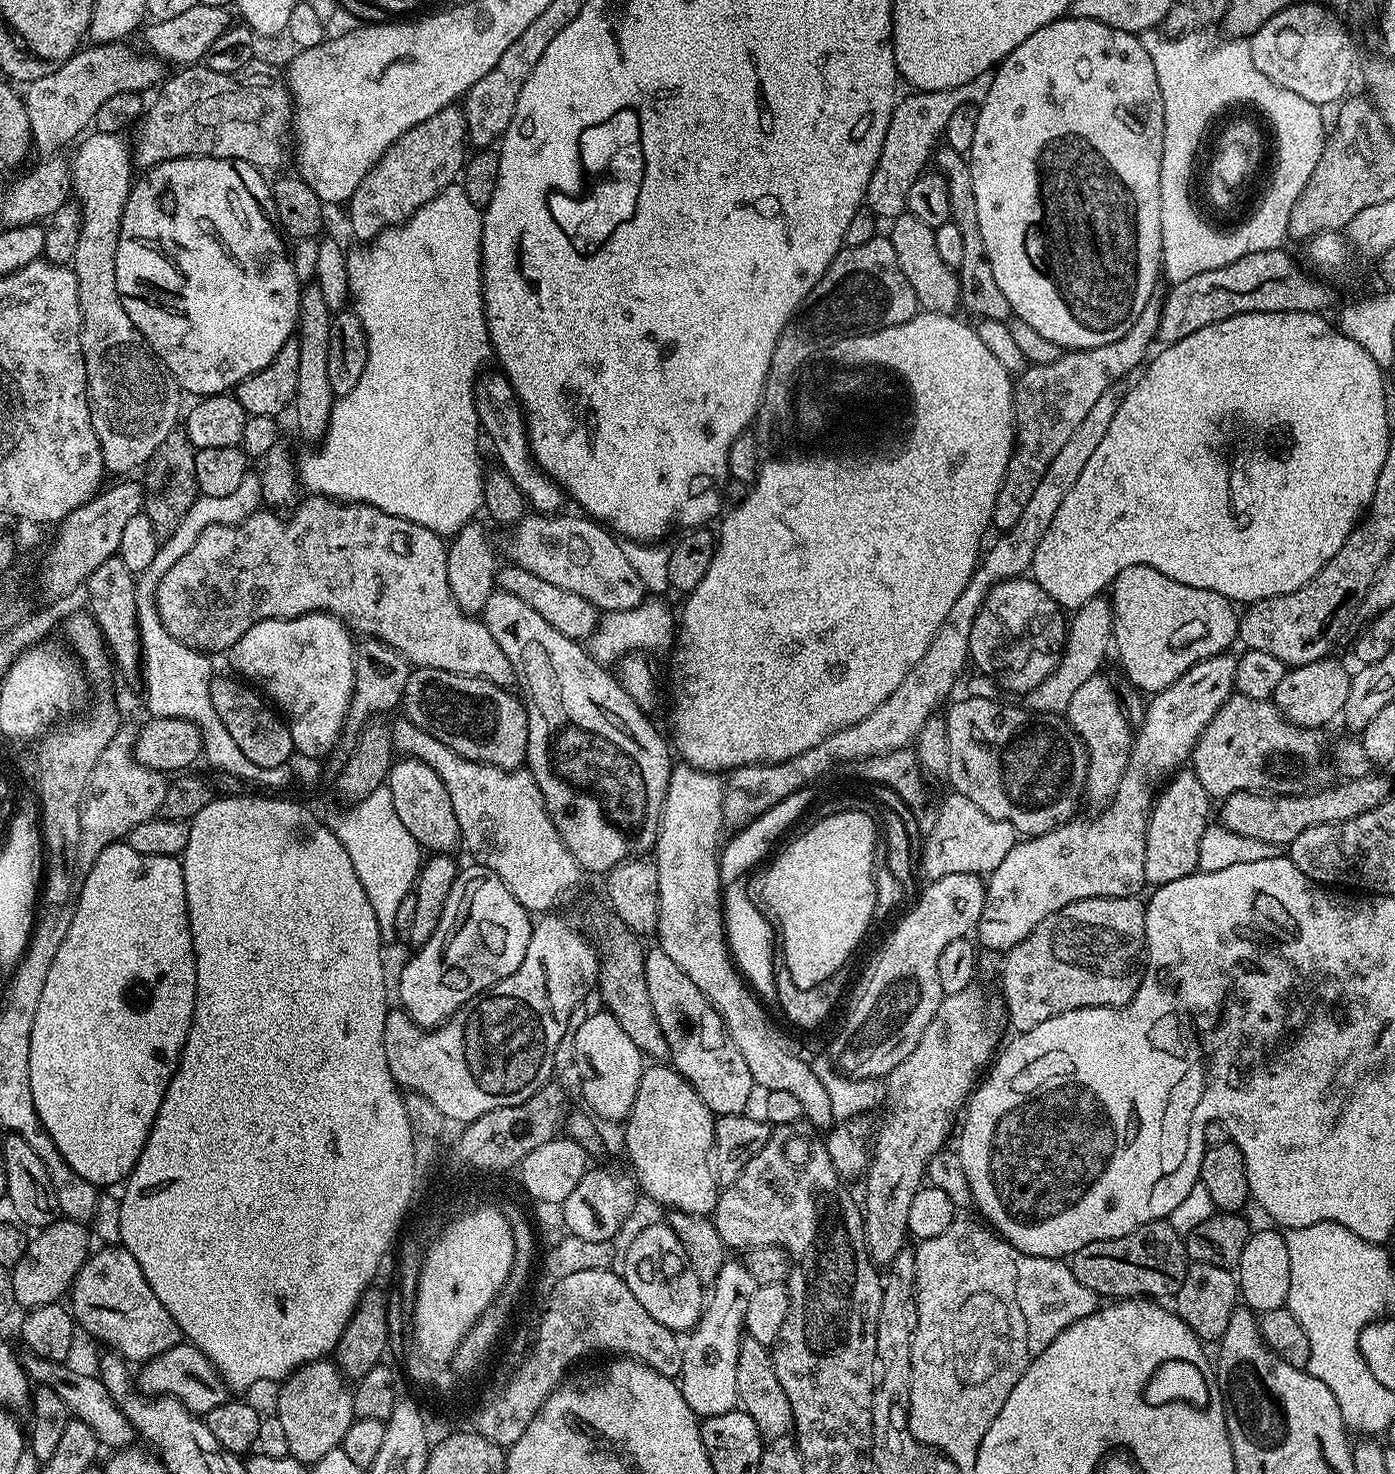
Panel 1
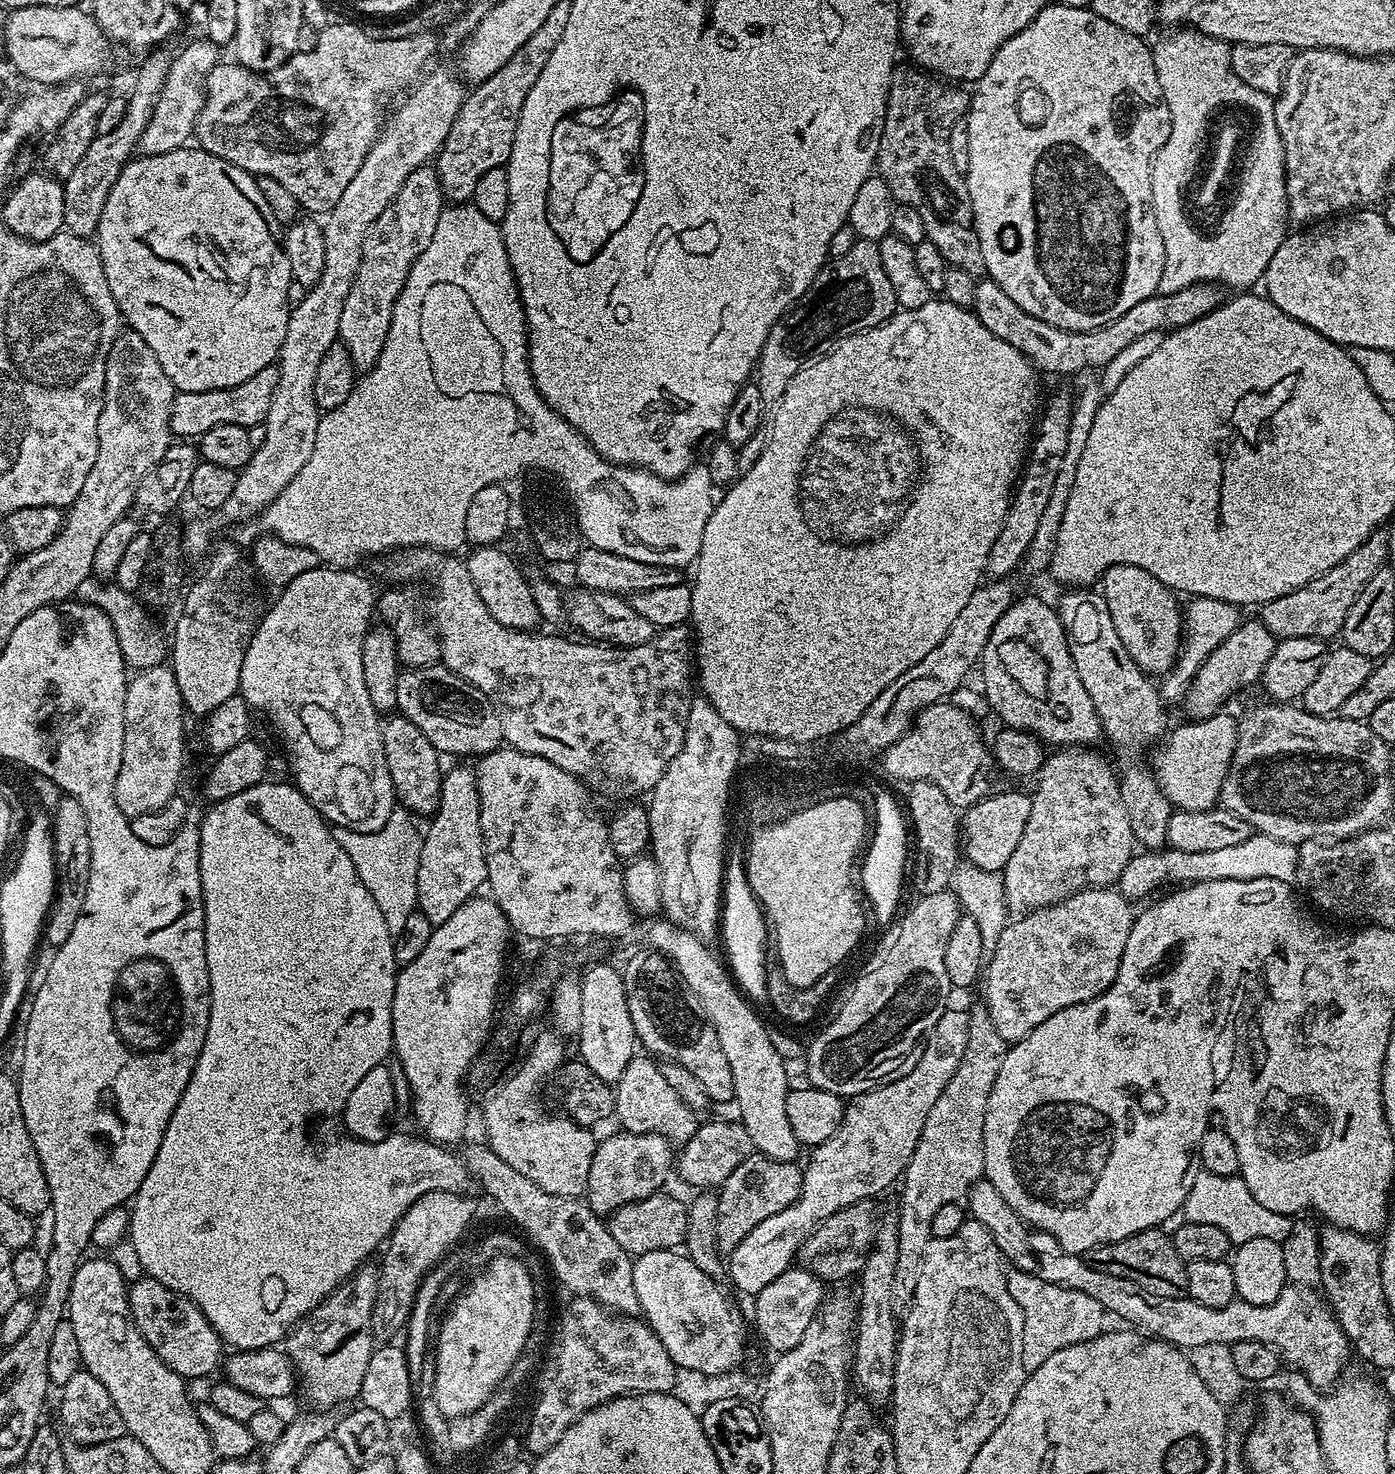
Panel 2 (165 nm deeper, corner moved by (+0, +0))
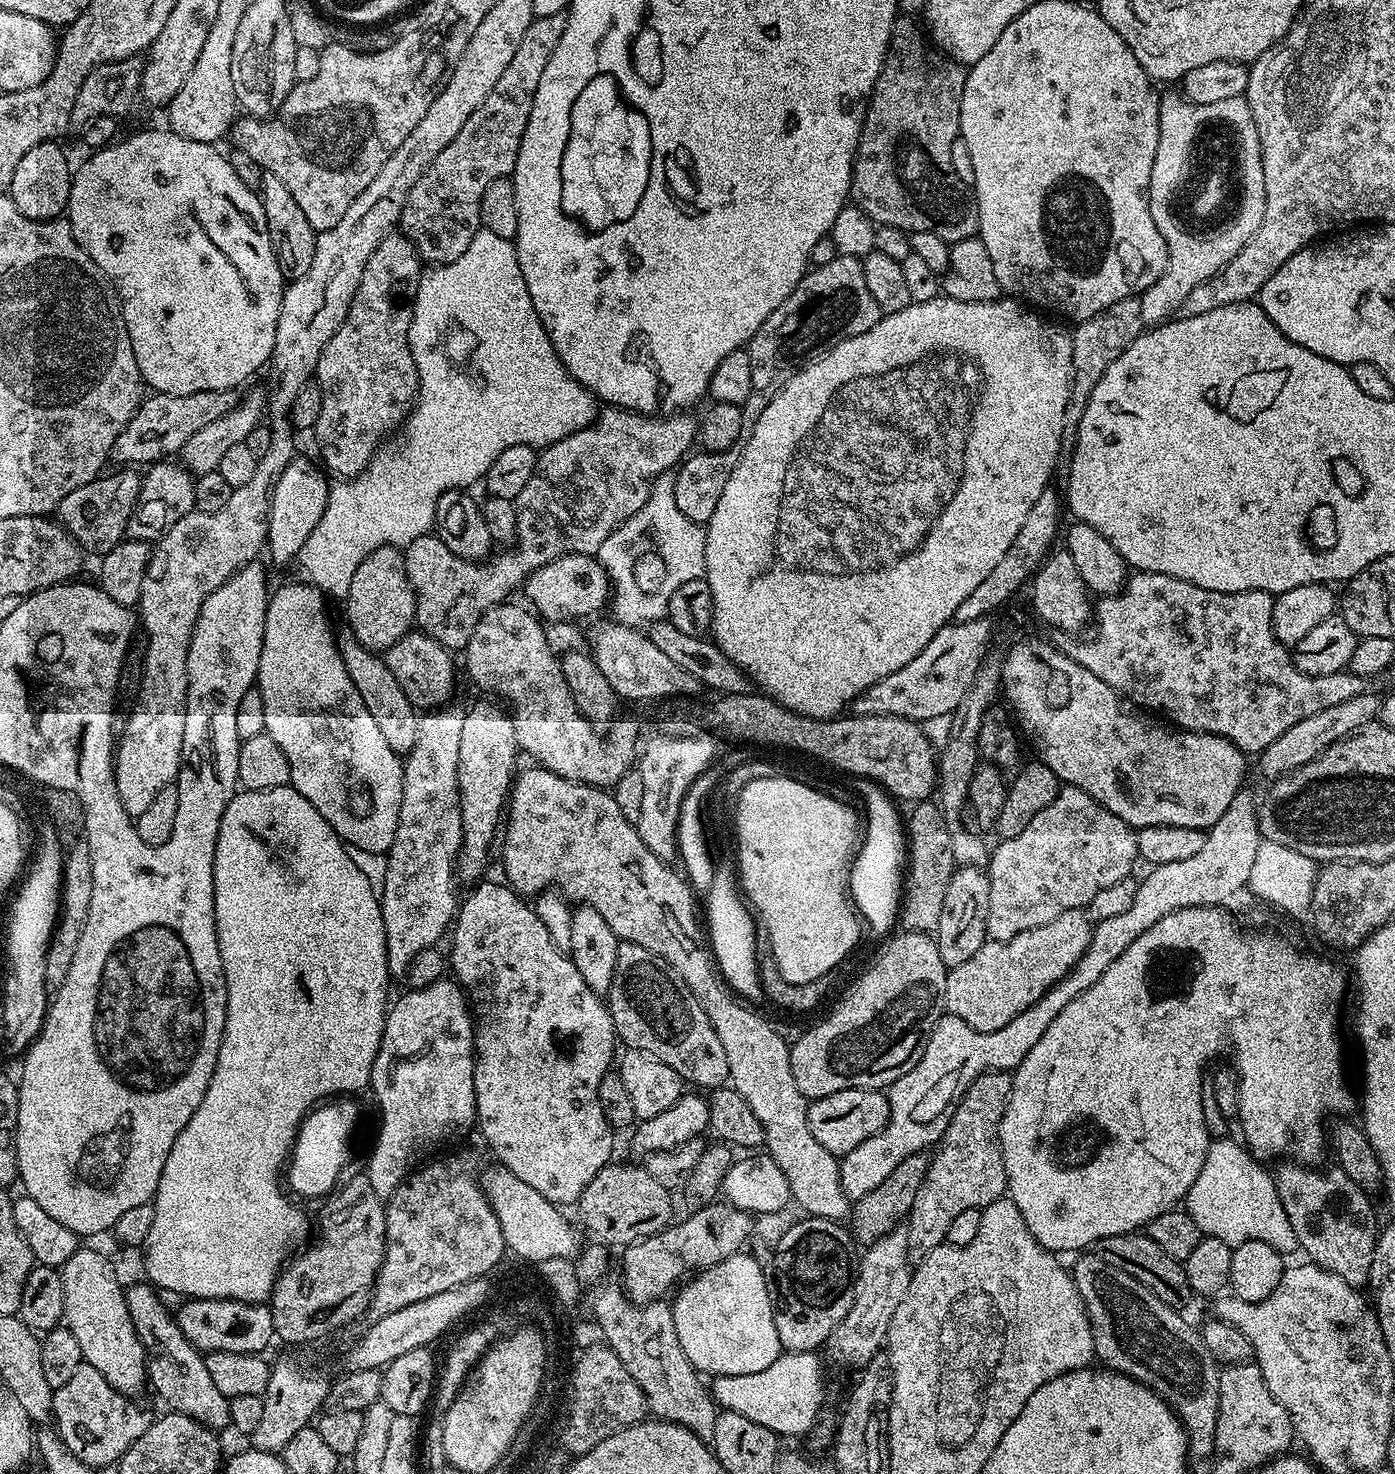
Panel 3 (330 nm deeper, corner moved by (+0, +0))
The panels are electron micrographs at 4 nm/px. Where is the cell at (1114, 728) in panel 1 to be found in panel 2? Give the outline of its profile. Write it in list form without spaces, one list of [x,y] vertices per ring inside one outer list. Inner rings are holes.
[[[1064,746],[1059,750],[1053,751],[1056,752],[1053,754],[1045,755],[1044,764],[1041,766],[1038,775],[1035,777],[1034,783],[1036,783],[1036,792],[1031,793],[1032,805],[1030,806],[1030,819],[1026,822],[1026,830],[1022,830],[1022,839],[1018,841],[1018,847],[1014,849],[1014,854],[1010,858],[1010,862],[1006,862],[1004,871],[1002,873],[1004,877],[1004,901],[1007,902],[1009,909],[1016,914],[1027,914],[1030,912],[1035,912],[1037,908],[1048,908],[1052,904],[1056,904],[1060,900],[1066,899],[1066,897],[1072,895],[1074,892],[1080,891],[1081,888],[1086,888],[1089,886],[1112,886],[1119,881],[1122,870],[1126,870],[1126,862],[1130,862],[1130,858],[1134,855],[1134,837],[1132,835],[1132,827],[1130,826],[1130,814],[1126,814],[1126,806],[1122,806],[1122,794],[1120,793],[1120,782],[1117,776],[1117,773],[1114,771],[1113,765],[1110,763],[1108,765],[1108,760],[1104,756],[1099,756],[1098,753],[1092,752],[1091,747],[1088,746]]]

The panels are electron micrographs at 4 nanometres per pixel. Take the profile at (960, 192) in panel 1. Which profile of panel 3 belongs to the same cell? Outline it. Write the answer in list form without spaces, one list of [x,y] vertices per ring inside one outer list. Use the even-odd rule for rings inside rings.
[[[900,14],[892,27],[884,65],[868,97],[856,163],[852,165],[850,196],[855,207],[863,210],[877,226],[898,226],[909,234],[926,230],[938,234],[938,238],[951,246],[959,240],[973,239],[980,230],[973,189],[958,178],[952,161],[952,147],[960,135],[960,103],[968,73],[965,65],[944,55],[916,22],[913,17]]]

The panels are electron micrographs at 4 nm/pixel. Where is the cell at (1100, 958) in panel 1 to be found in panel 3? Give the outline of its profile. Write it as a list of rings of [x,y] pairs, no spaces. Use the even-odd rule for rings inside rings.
[[[1075,908],[1058,914],[1058,918],[1046,922],[1046,926],[1034,926],[1034,930],[1022,930],[1022,934],[1009,940],[985,940],[984,945],[971,958],[966,958],[966,962],[948,969],[944,995],[945,1009],[951,1015],[962,1018],[962,1022],[966,1022],[979,1032],[1002,1030],[1006,1022],[1018,1018],[1022,1010],[1034,1006],[1034,1002],[1043,998],[1076,967],[1084,956],[1086,946],[1090,946],[1093,927],[1093,921],[1088,919],[1087,911]]]

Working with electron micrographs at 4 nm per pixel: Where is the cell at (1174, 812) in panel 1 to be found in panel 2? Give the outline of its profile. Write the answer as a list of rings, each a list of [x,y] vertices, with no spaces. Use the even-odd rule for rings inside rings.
[[[1084,586],[1065,591],[1068,593],[1058,603],[1060,621],[1068,634],[1068,649],[1074,658],[1074,670],[1078,670],[1078,678],[1082,678],[1086,694],[1090,694],[1090,702],[1094,702],[1103,737],[1108,738],[1116,751],[1122,806],[1126,806],[1126,814],[1130,814],[1135,843],[1144,850],[1160,850],[1168,842],[1166,826],[1172,817],[1174,805],[1160,789],[1151,767],[1147,763],[1140,764],[1140,755],[1165,735],[1166,704],[1159,687],[1148,673],[1136,665],[1130,654],[1126,654],[1126,646],[1122,646],[1122,638],[1118,638],[1118,630],[1114,630],[1114,622],[1110,619],[1110,610],[1106,610],[1103,595],[1099,591],[1092,591],[1096,590]]]

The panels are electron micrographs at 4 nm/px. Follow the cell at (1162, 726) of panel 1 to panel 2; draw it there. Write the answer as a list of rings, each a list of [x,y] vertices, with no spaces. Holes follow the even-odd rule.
[[[1258,618],[1245,619],[1240,623],[1234,634],[1230,634],[1230,638],[1226,638],[1226,642],[1222,642],[1222,646],[1218,646],[1218,650],[1214,650],[1206,658],[1206,662],[1202,662],[1202,666],[1184,689],[1182,707],[1188,715],[1185,717],[1189,721],[1210,718],[1225,707],[1224,703],[1235,692],[1250,687],[1252,683],[1255,685],[1264,672],[1266,662],[1270,660],[1270,654],[1274,654],[1277,643],[1276,636],[1270,634],[1270,630],[1266,630],[1266,626]]]

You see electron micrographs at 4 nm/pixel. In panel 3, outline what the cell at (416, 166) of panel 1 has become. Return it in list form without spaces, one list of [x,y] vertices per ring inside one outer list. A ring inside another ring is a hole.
[[[393,234],[383,240],[378,250],[370,254],[366,270],[362,270],[362,282],[358,282],[358,290],[350,302],[350,310],[342,326],[338,326],[334,338],[326,342],[318,358],[314,380],[322,390],[322,414],[318,414],[314,437],[320,447],[320,456],[324,459],[323,467],[329,473],[337,472],[337,477],[359,476],[381,445],[395,433],[392,431],[395,428],[397,431],[407,420],[420,395],[420,379],[414,366],[414,354],[408,345],[408,335],[421,275],[421,258],[415,244],[407,236]]]

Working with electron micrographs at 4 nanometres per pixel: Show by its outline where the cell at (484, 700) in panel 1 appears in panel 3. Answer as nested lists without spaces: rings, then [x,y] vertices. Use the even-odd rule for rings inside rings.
[[[413,630],[406,633],[394,646],[383,653],[390,674],[398,681],[398,686],[406,690],[406,698],[418,710],[439,710],[449,703],[452,691],[456,688],[456,664],[453,653],[434,642],[424,632]]]

